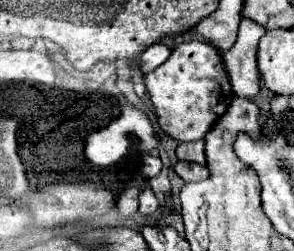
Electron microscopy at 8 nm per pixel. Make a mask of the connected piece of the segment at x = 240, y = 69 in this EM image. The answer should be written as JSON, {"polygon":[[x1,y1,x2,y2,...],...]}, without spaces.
{"polygon":[[242,19,234,47,224,55,224,67,238,97,254,97,260,91,260,73,256,67,256,43,266,33,264,27]]}

